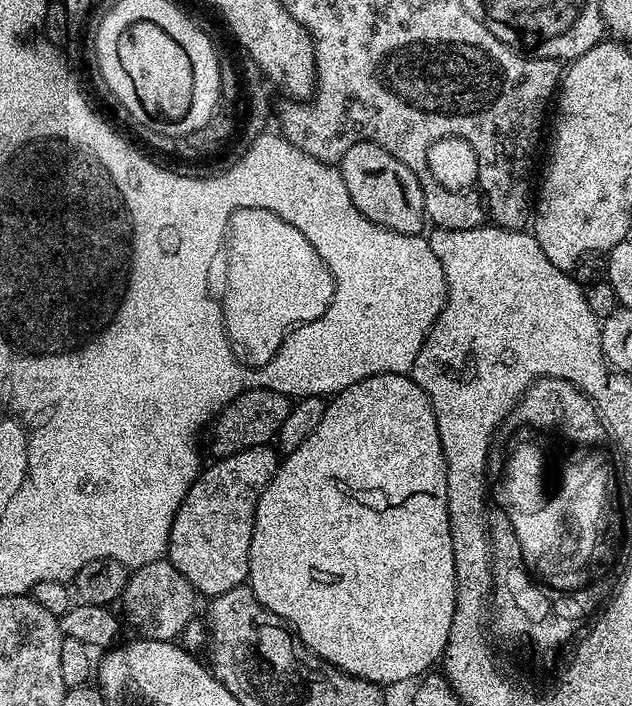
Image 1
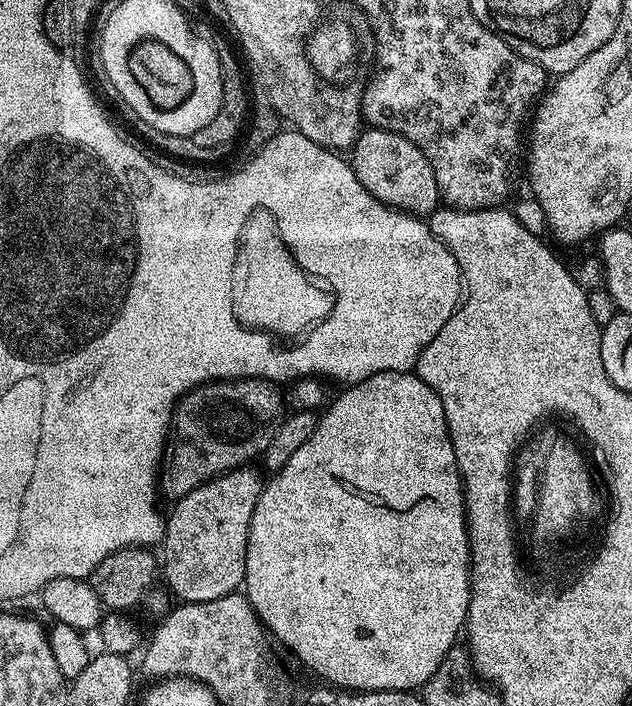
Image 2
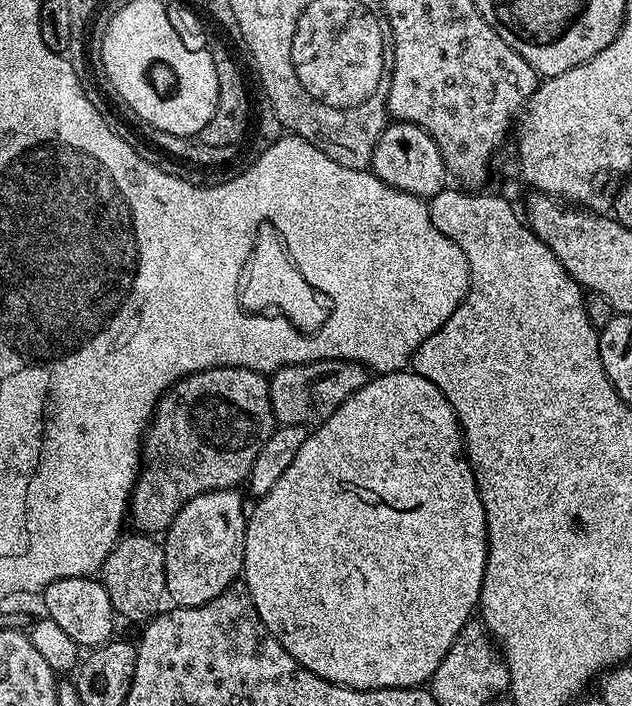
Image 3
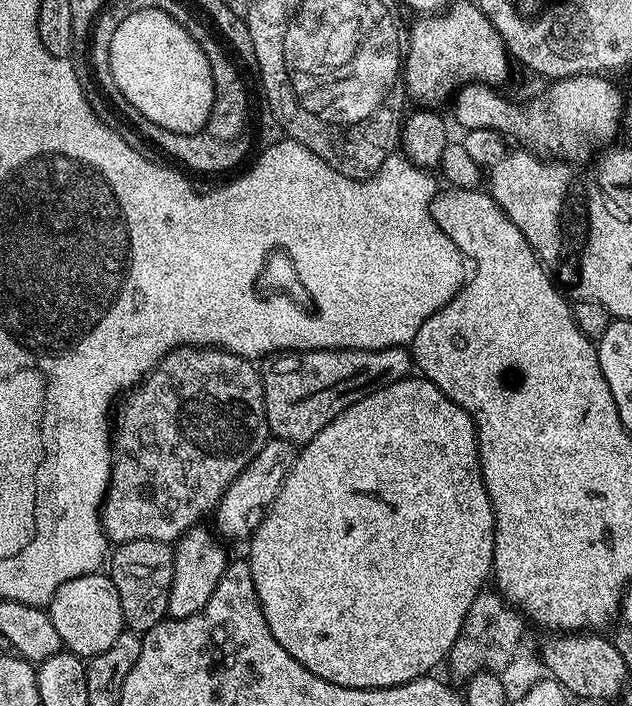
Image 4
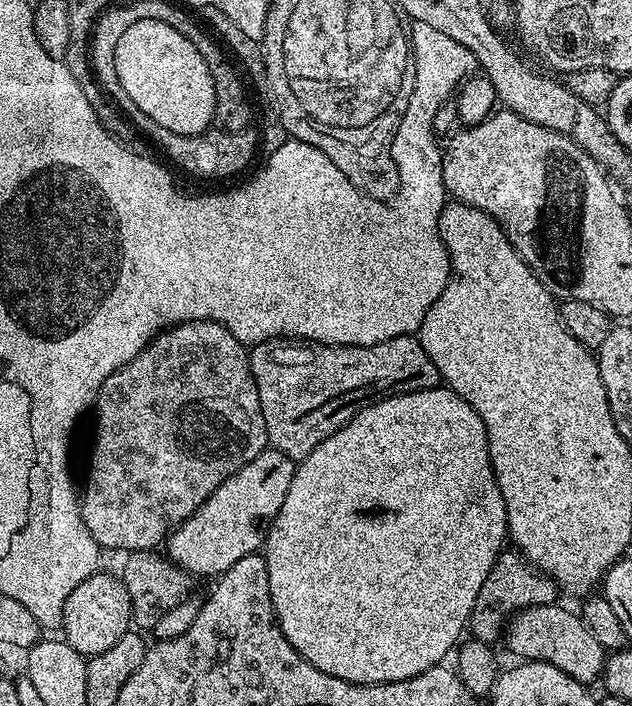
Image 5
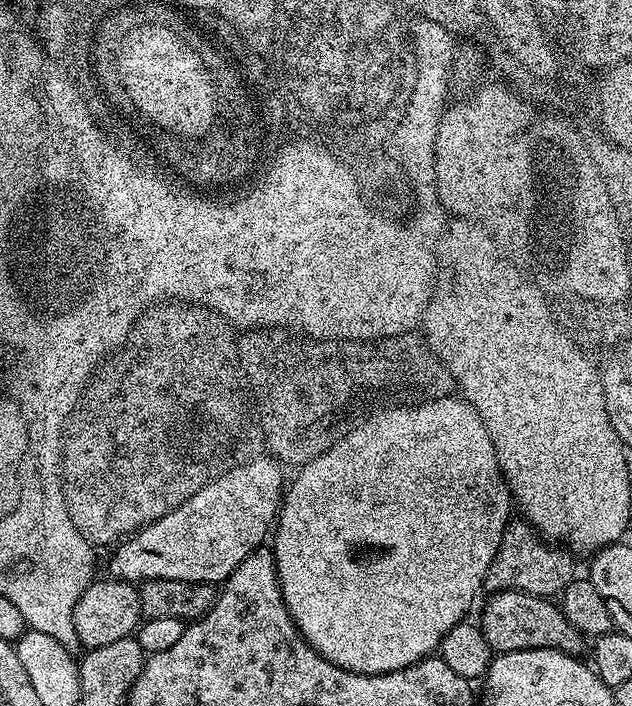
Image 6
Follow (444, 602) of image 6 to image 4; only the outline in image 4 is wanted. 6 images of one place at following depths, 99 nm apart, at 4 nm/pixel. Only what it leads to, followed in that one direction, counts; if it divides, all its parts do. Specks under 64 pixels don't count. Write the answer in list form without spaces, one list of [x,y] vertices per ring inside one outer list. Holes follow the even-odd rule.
[[[409,378],[394,382],[382,390],[374,390],[374,394],[354,402],[354,406],[346,406],[346,410],[342,410],[342,414],[338,414],[338,418],[328,421],[326,426],[322,426],[322,430],[318,430],[318,434],[314,434],[314,438],[310,438],[308,444],[303,445],[297,451],[294,466],[286,474],[274,502],[264,513],[264,517],[260,519],[256,532],[247,541],[248,553],[246,553],[246,559],[254,578],[254,590],[258,602],[262,606],[262,614],[270,626],[270,634],[274,634],[274,638],[278,638],[278,646],[282,646],[282,650],[286,650],[286,654],[290,654],[298,662],[302,662],[302,666],[306,670],[310,670],[318,678],[325,679],[326,682],[337,683],[338,686],[350,688],[388,688],[397,687],[399,684],[409,684],[412,680],[419,680],[420,677],[427,676],[433,670],[436,670],[432,668],[438,667],[440,663],[443,665],[447,661],[448,654],[452,651],[454,642],[458,638],[458,630],[462,630],[462,622],[466,622],[466,610],[470,610],[474,598],[478,598],[478,594],[485,591],[487,584],[484,583],[487,580],[489,583],[490,577],[493,575],[492,559],[494,558],[495,533],[496,515],[492,509],[492,503],[484,485],[484,475],[480,469],[480,447],[476,441],[475,422],[470,418],[470,414],[466,414],[466,410],[462,410],[462,406],[458,406],[449,396],[442,394],[442,390],[438,390],[438,386],[434,386],[430,381],[423,378]]]

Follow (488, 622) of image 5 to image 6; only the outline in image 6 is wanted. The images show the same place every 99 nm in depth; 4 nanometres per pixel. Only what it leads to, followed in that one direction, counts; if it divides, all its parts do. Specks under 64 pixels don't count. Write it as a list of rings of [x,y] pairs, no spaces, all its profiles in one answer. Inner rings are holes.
[[[516,519],[509,523],[508,529],[502,534],[498,554],[494,554],[494,562],[490,562],[490,570],[484,579],[483,591],[488,594],[525,592],[531,596],[559,597],[565,586],[574,579],[573,553],[545,540],[527,520]]]

